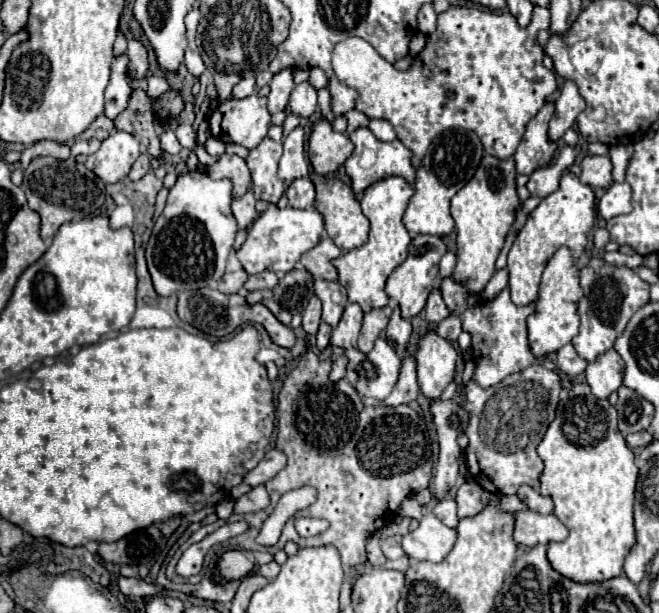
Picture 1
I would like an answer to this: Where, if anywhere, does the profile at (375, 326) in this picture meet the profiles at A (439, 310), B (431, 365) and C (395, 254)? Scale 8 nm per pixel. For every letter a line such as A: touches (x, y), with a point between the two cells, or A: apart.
A: apart
B: apart
C: touches (377, 307)

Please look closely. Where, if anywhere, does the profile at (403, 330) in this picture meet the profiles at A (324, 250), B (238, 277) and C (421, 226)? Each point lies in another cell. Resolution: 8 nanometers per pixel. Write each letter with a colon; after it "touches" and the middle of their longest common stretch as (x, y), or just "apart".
A: apart
B: apart
C: apart

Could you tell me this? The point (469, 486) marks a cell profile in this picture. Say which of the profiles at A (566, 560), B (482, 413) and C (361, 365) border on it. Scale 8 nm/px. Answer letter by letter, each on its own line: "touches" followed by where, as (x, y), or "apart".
A: apart
B: touches (478, 483)
C: apart

